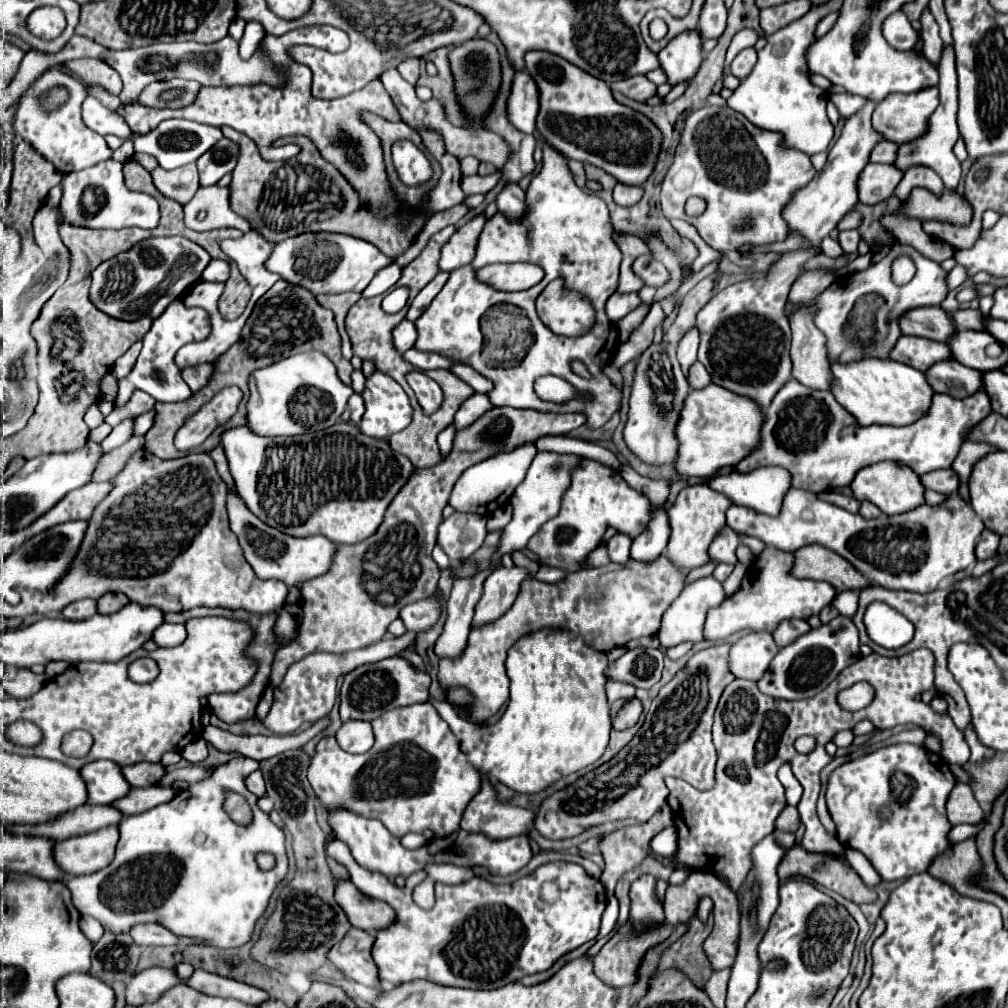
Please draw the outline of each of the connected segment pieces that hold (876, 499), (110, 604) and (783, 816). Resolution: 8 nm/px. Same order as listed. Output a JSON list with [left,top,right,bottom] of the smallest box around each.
[[851,462,925,516],[97,592,129,614],[775,806,799,832]]

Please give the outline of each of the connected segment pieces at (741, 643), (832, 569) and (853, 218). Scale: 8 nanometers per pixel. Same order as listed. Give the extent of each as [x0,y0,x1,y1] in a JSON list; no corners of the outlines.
[[729,632,779,682],[793,546,873,592],[837,212,861,230]]

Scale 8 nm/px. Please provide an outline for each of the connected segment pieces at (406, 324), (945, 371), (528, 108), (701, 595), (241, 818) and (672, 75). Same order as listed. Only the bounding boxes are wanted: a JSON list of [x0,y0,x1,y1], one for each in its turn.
[[393,320,417,352],[925,360,983,398],[507,70,539,134],[657,576,725,648],[223,790,251,826],[661,30,703,84]]

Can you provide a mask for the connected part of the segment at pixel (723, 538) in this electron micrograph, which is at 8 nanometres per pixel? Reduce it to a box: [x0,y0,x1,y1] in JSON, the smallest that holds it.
[709,526,739,566]

